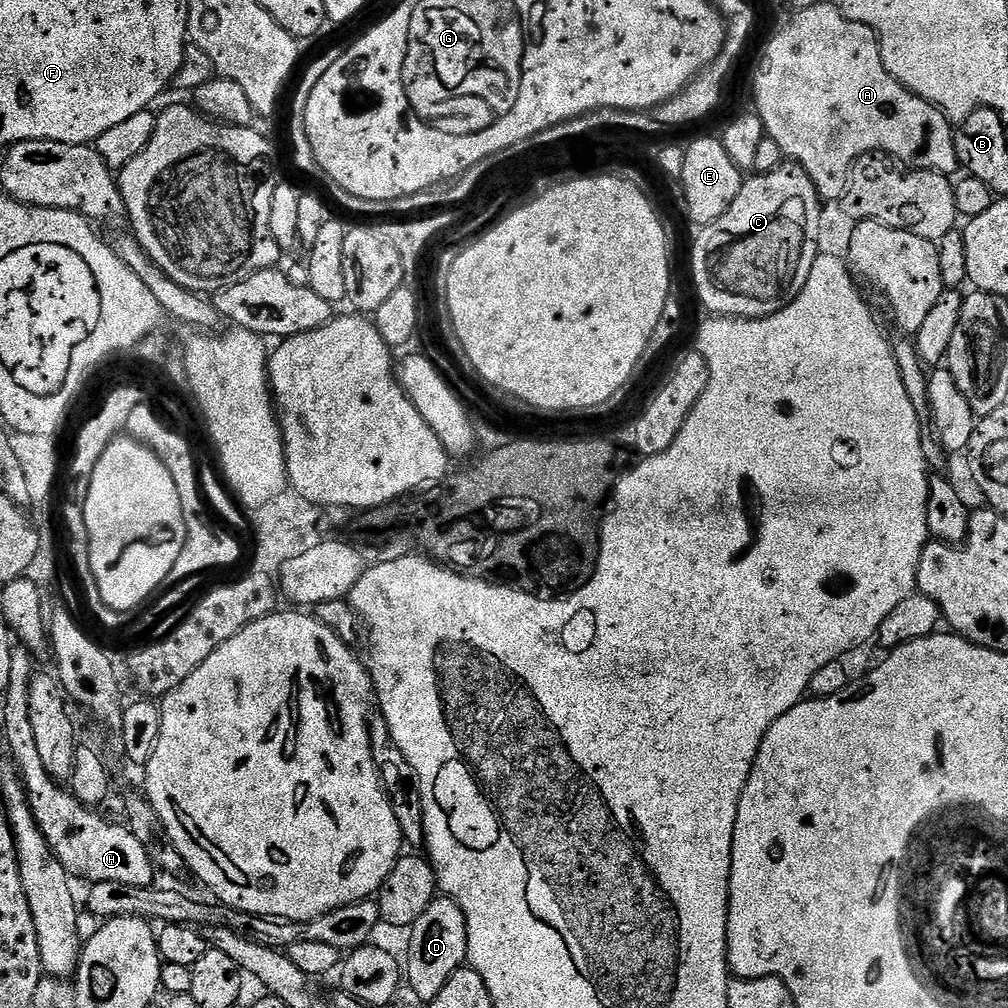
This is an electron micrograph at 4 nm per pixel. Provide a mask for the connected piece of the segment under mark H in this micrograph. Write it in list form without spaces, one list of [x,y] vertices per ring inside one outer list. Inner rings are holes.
[[[16,646],[12,649],[12,661],[10,662],[10,682],[8,688],[2,694],[4,700],[4,740],[8,743],[12,759],[15,761],[20,774],[24,778],[24,789],[28,792],[30,810],[50,846],[50,850],[62,862],[62,866],[67,870],[69,877],[77,881],[88,880],[92,884],[98,882],[126,882],[126,886],[149,886],[152,880],[158,876],[157,869],[152,863],[150,854],[138,838],[134,838],[132,829],[123,823],[115,824],[112,820],[107,820],[104,816],[99,816],[95,807],[88,807],[82,803],[75,794],[67,787],[61,786],[55,778],[42,766],[42,758],[38,755],[38,745],[34,738],[34,725],[30,722],[30,682],[34,665],[33,657],[27,648]]]

